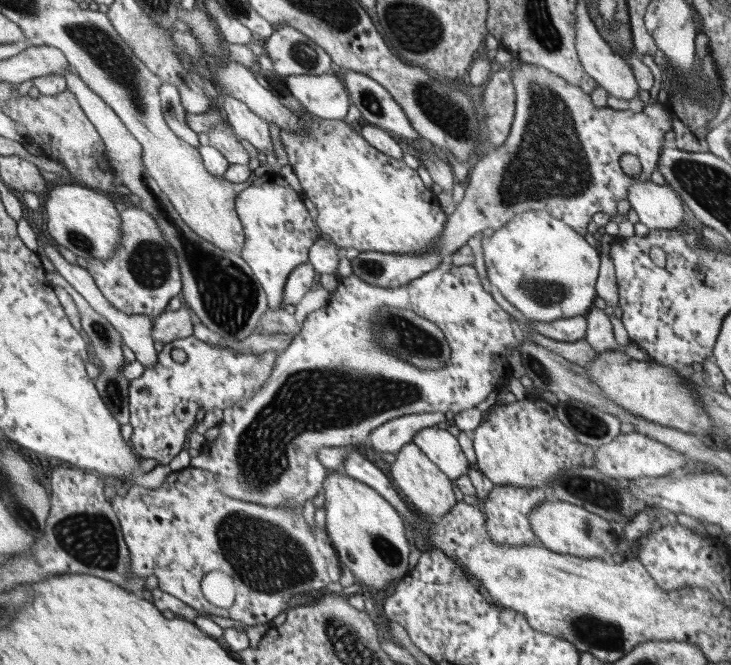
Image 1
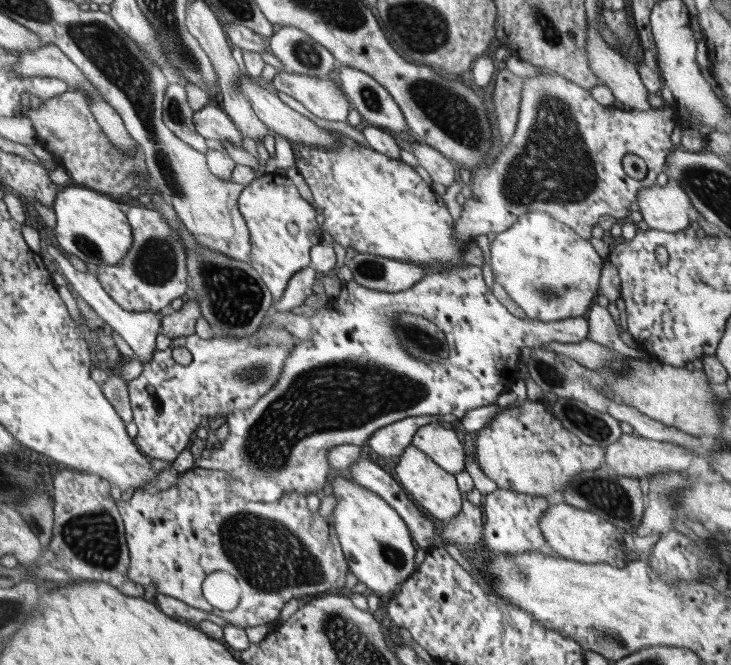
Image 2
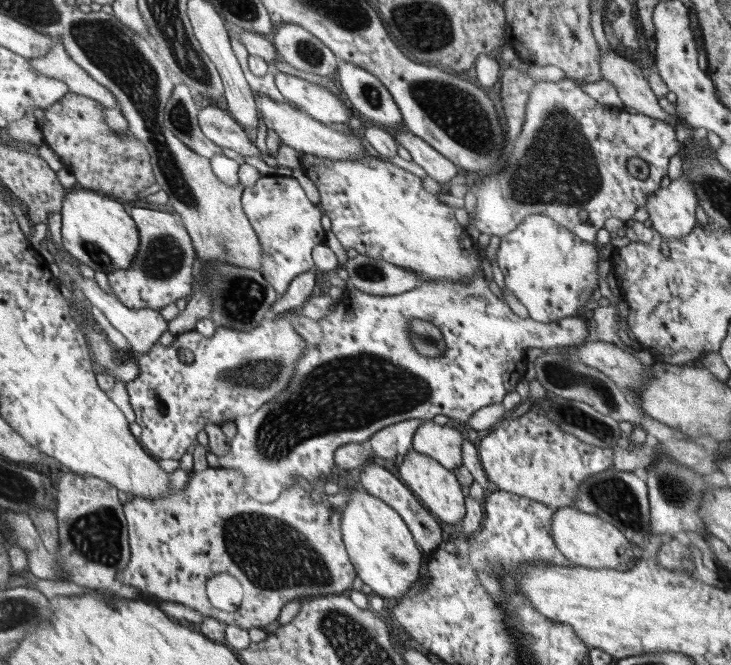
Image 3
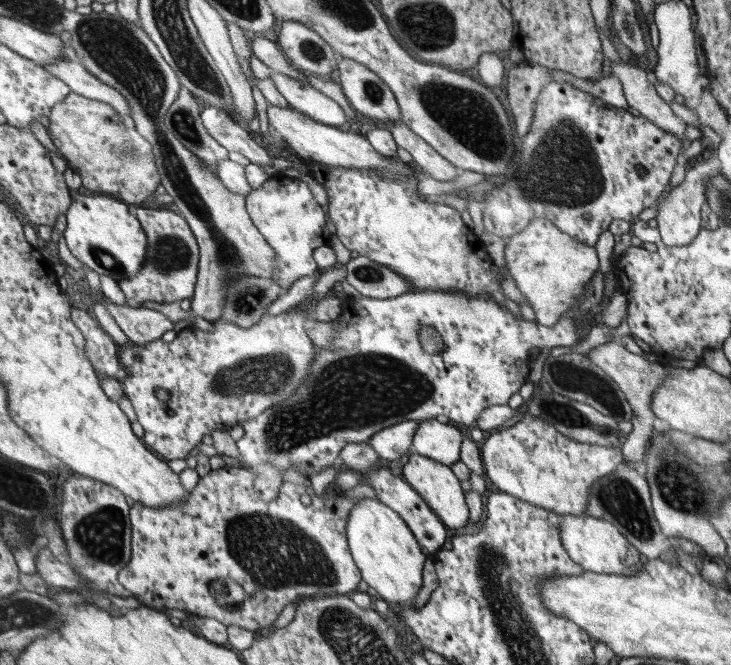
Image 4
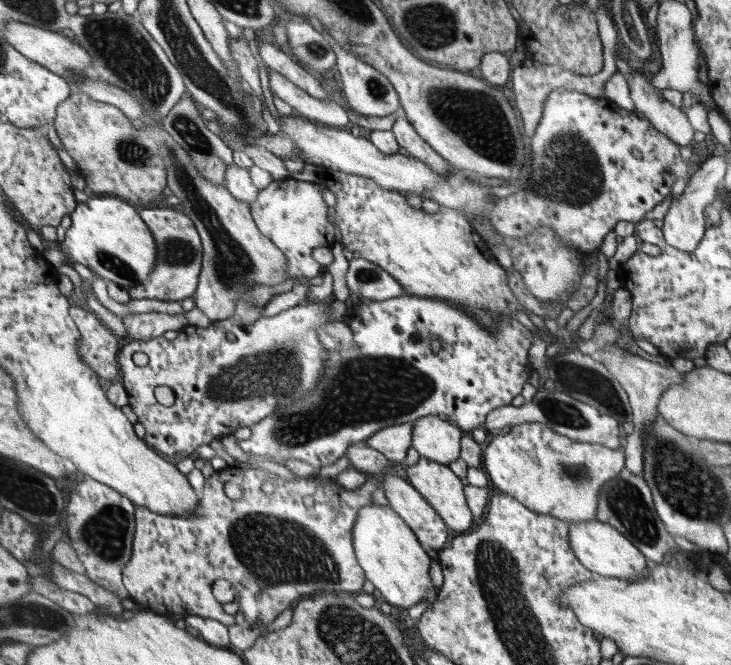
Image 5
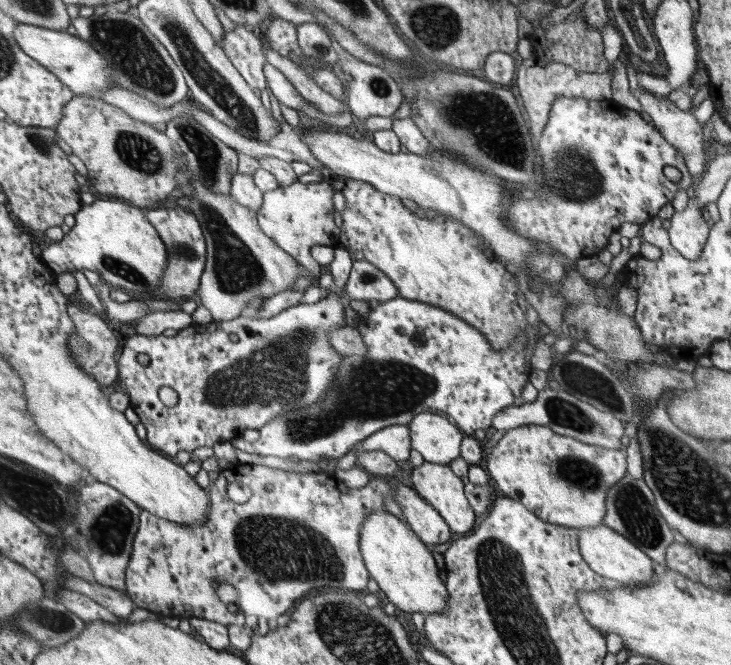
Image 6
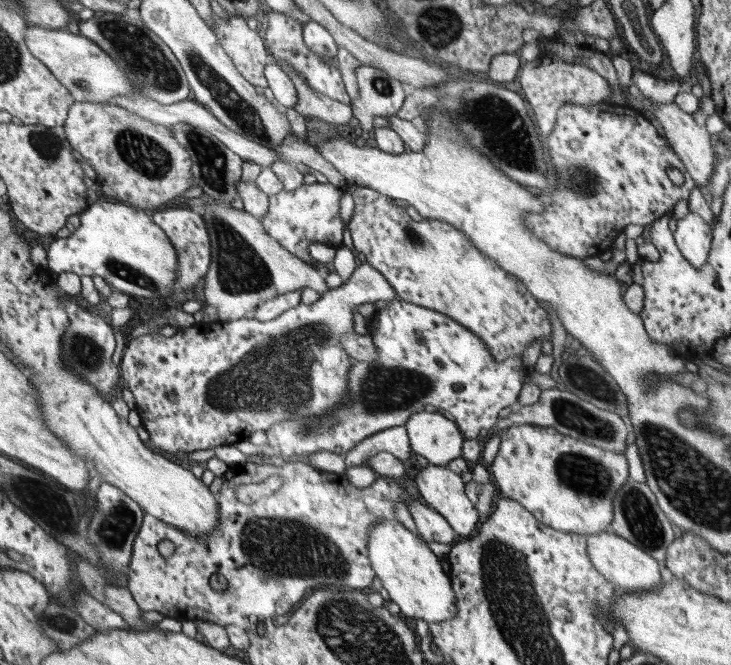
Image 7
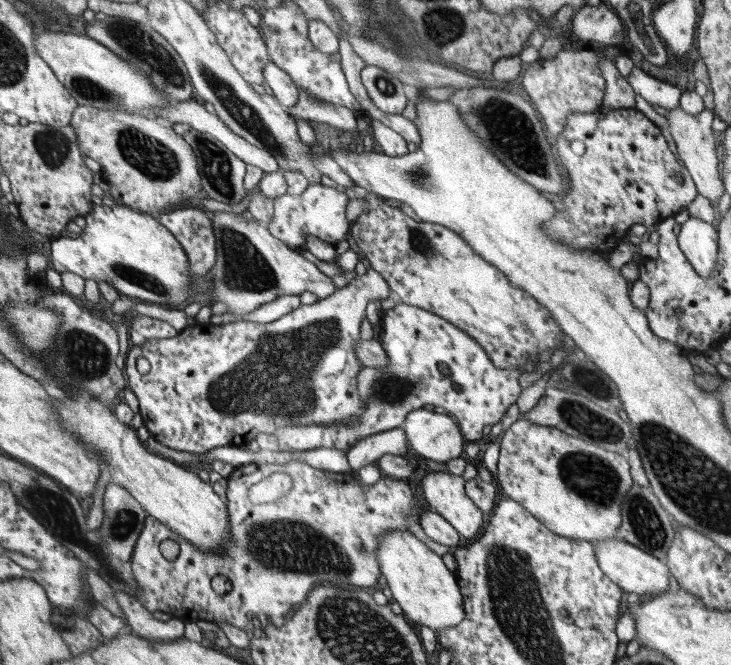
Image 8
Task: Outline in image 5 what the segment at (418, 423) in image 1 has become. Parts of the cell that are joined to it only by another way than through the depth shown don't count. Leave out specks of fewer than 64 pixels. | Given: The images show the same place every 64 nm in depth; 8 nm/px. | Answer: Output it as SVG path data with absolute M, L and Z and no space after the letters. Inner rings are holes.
M414 423L398 424L378 431L372 438L366 439L364 443L381 454L386 460L405 462L406 454L411 445Z

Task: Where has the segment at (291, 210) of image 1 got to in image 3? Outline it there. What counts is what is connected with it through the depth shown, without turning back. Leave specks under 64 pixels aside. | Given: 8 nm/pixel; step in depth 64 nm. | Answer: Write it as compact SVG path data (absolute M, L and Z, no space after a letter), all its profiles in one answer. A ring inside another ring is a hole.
M278 174L261 176L254 186L246 187L241 203L244 205L246 216L253 223L263 248L263 269L260 272L277 289L278 294L283 295L295 276L315 269L312 251L315 246L326 244L326 231L322 229L320 223L323 213L308 199L308 195L296 178Z

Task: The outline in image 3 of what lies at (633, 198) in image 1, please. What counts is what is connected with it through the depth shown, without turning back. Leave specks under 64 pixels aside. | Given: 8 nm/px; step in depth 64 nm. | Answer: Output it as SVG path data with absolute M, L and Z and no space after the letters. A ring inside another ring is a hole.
M684 177L676 179L670 182L668 188L661 187L654 195L648 197L644 208L650 214L649 219L652 220L652 228L659 232L663 240L688 236L691 232L695 233L695 229L698 227L696 208L699 205L699 198L694 194L694 188L690 186L690 181Z

